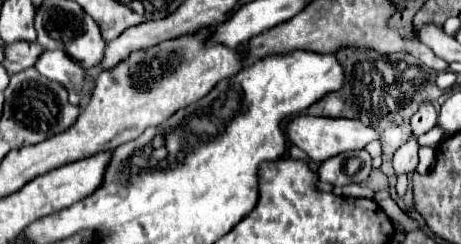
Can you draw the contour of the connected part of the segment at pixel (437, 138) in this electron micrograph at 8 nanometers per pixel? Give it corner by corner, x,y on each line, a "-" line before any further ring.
436,124
430,132
426,132
426,134
422,134
422,136
420,136
420,146
436,148
436,146
442,142
442,138
444,138
444,130

